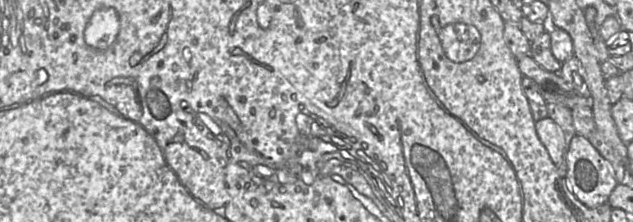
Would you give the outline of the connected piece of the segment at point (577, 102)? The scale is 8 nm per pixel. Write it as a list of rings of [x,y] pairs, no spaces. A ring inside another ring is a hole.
[[[530,55],[518,58],[517,64],[521,75],[534,81],[547,102],[569,109],[581,106],[592,110],[592,99],[584,82],[581,85],[568,83],[558,72],[542,68]]]

